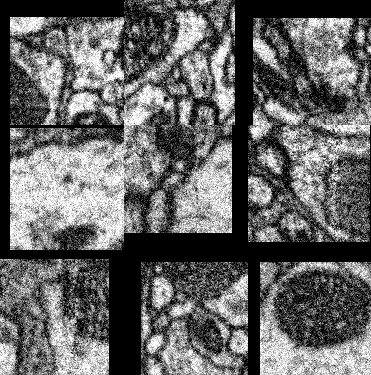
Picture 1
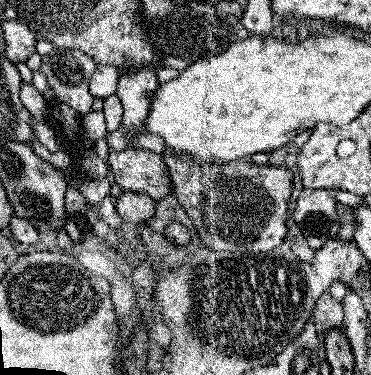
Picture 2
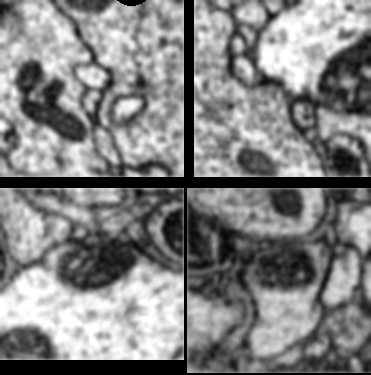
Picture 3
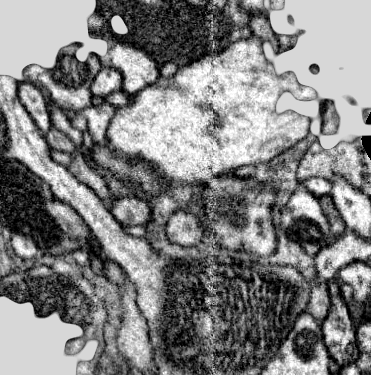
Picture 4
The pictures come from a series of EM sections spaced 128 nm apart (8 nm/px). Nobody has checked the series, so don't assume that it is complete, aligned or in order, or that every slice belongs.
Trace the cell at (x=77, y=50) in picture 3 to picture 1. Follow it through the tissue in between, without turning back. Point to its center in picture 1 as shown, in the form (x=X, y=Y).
(x=320, y=29)

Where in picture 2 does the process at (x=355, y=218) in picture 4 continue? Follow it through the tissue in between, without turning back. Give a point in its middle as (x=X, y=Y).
(x=370, y=239)

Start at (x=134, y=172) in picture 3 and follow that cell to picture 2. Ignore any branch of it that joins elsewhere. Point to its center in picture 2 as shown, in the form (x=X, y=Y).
(x=136, y=209)

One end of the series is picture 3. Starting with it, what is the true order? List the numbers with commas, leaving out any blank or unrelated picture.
3, 1, 2, 4

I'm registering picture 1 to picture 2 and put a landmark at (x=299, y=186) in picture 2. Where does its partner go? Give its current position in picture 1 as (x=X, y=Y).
(x=59, y=85)

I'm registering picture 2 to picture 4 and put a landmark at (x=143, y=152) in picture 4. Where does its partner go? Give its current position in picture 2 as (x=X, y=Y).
(x=137, y=149)

